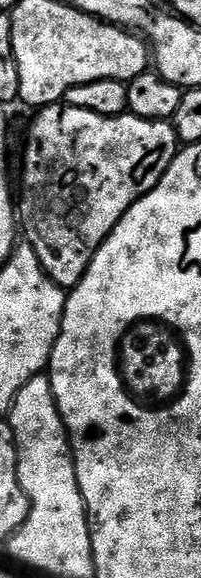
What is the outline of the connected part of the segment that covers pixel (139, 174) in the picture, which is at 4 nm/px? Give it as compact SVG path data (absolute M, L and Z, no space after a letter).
M65 104L44 106L37 111L30 135L26 138L26 155L22 158L22 194L20 190L20 230L25 245L31 246L46 272L57 286L73 288L88 272L104 240L120 224L124 212L136 204L158 181L178 155L180 143L173 121L153 122L129 112L116 117L100 116L88 108Z

